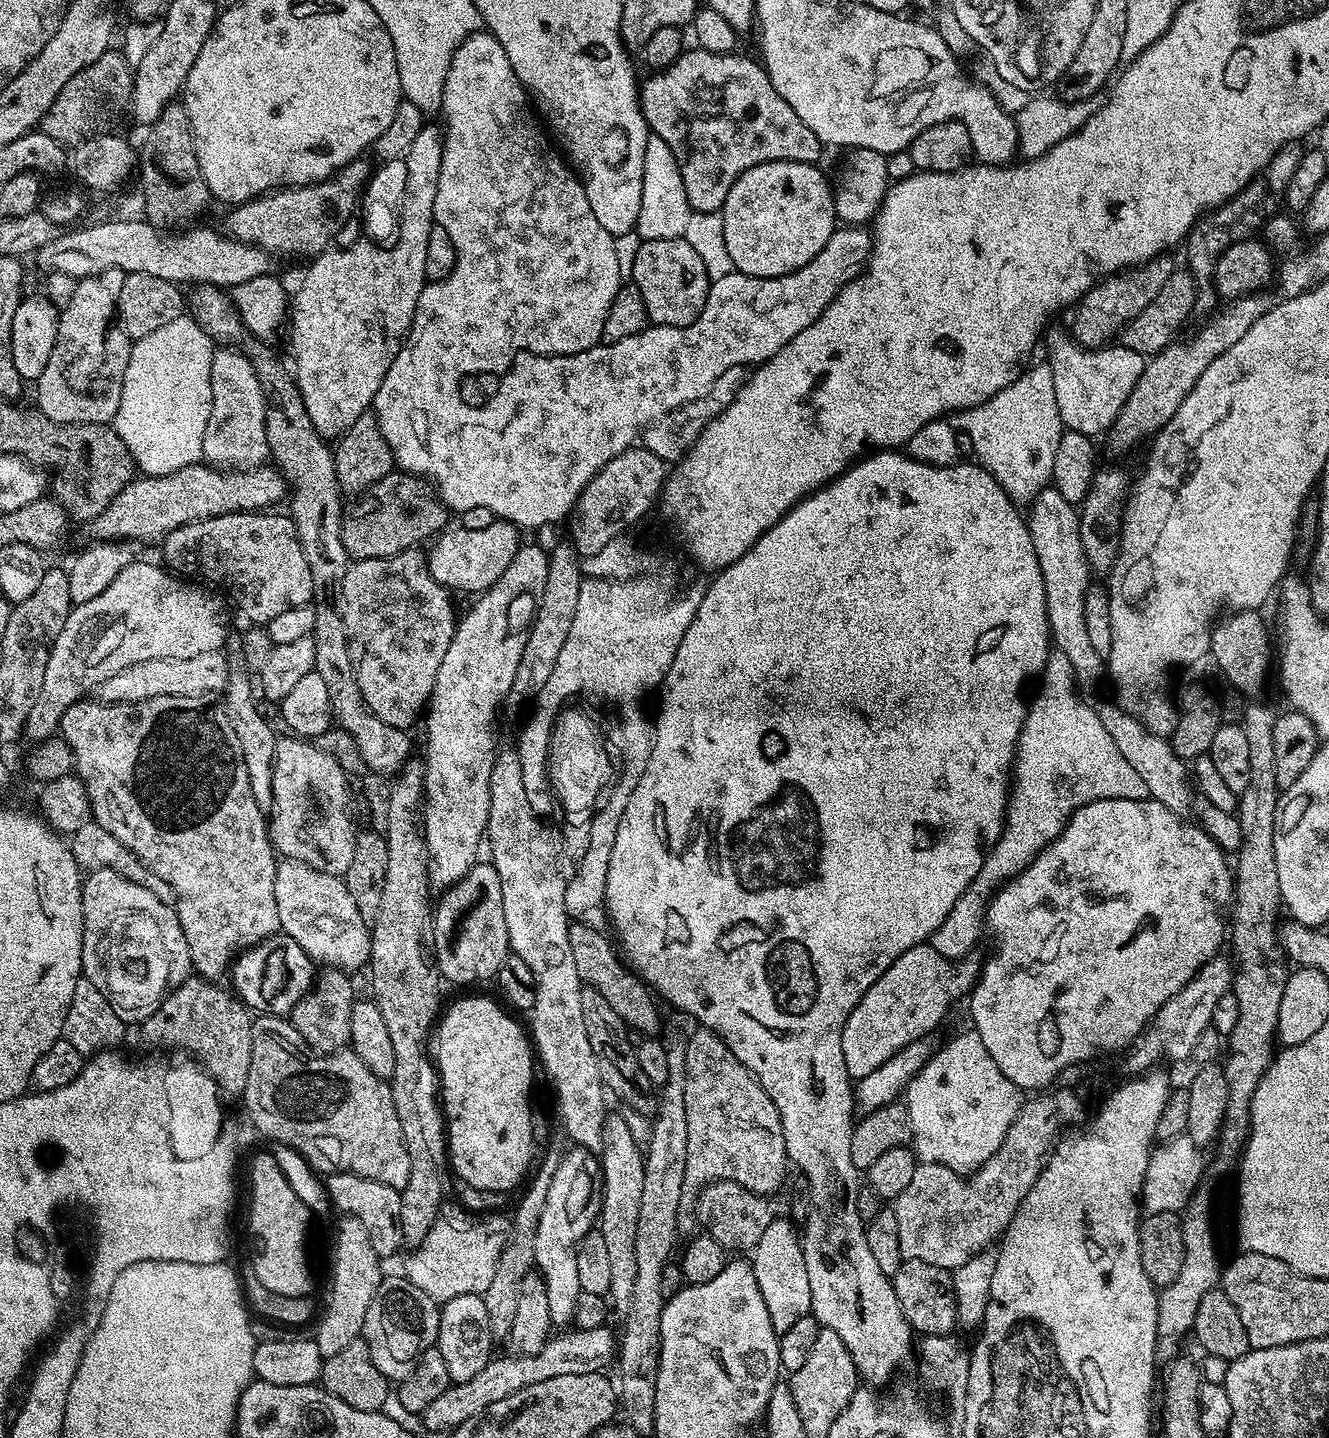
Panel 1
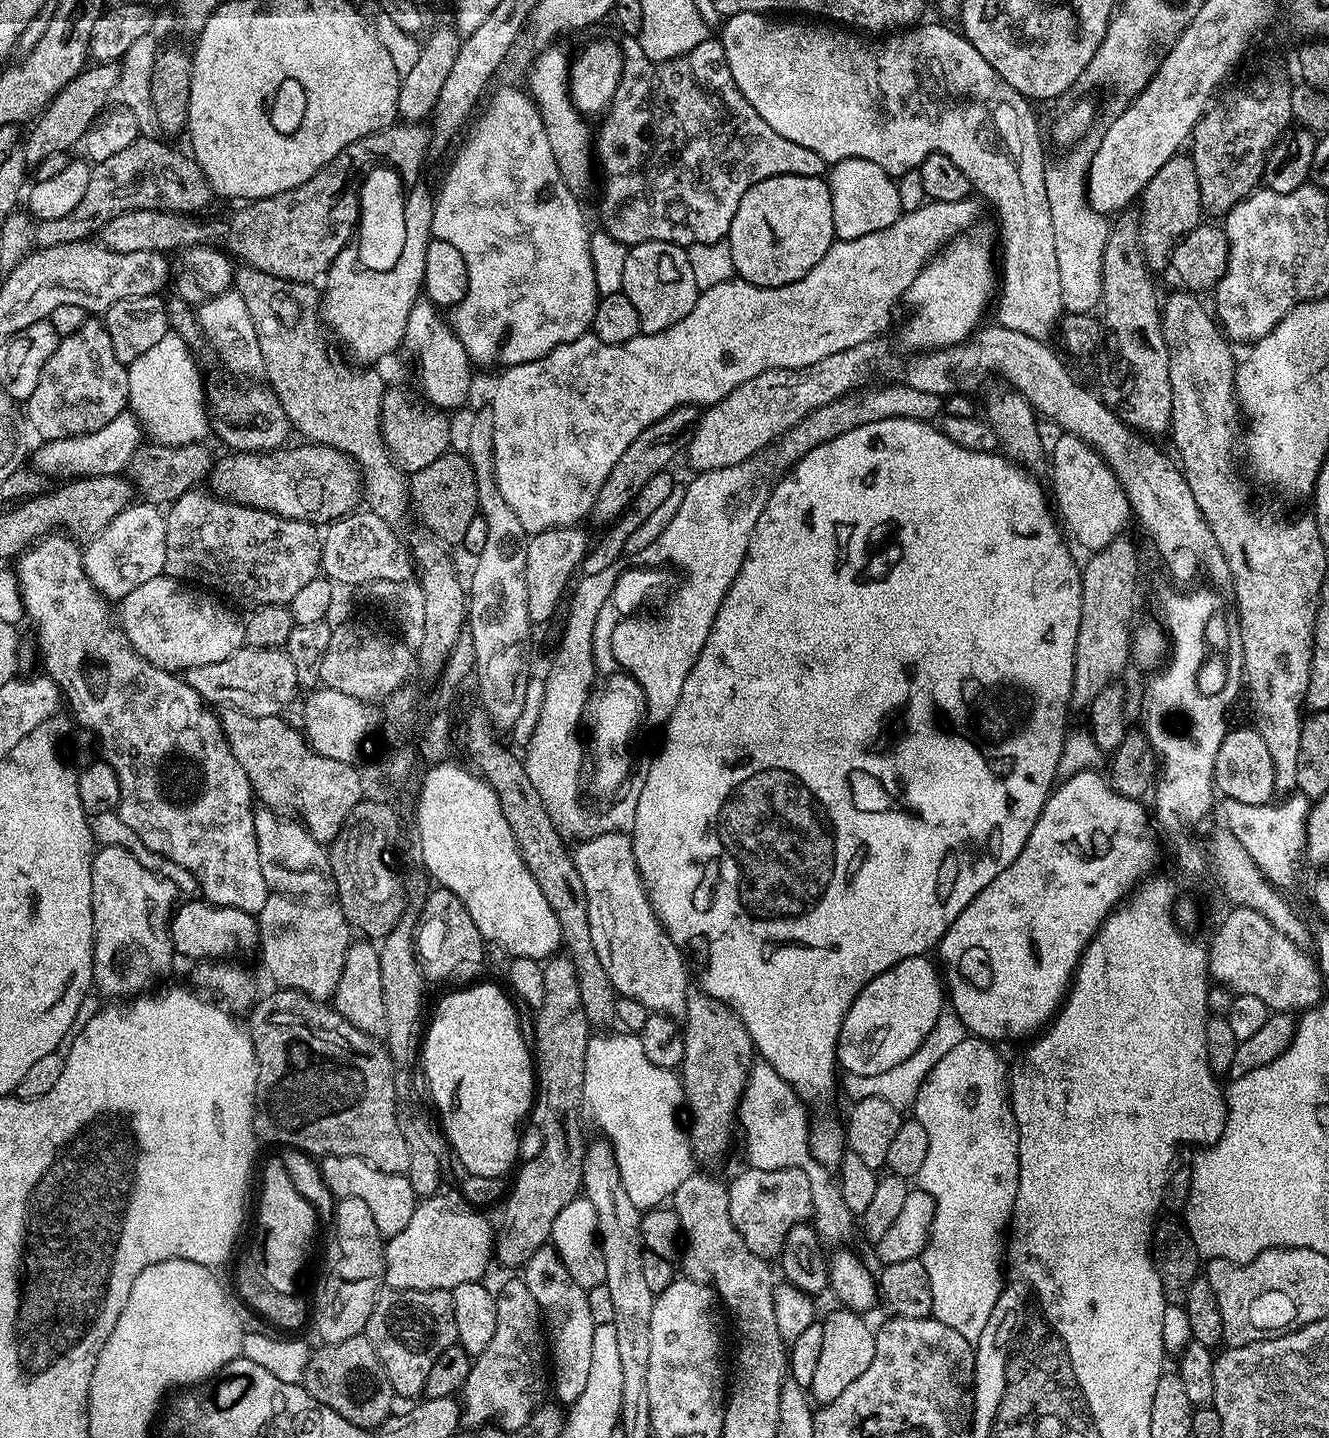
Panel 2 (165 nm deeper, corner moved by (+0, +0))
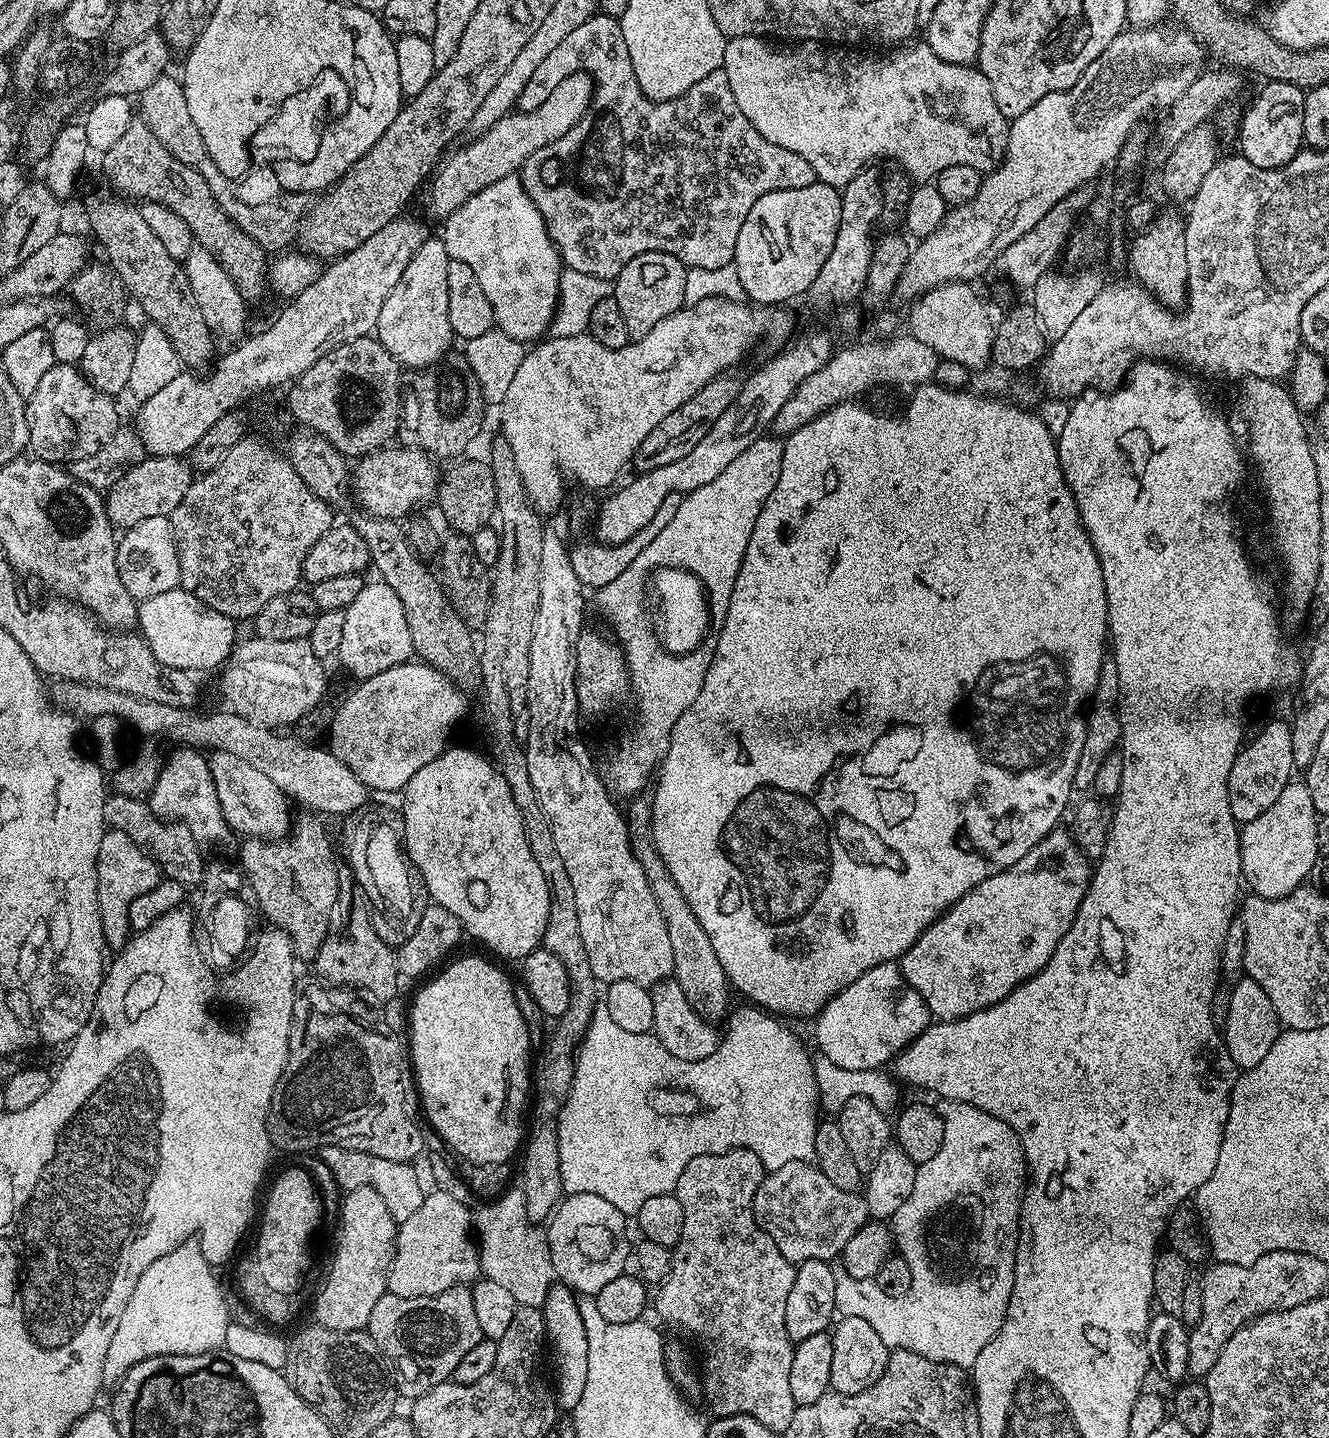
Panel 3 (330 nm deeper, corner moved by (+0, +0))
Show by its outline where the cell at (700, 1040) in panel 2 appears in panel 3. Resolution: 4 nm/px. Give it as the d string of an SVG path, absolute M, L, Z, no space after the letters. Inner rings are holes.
M636 798L626 808L628 822L628 836L632 840L632 849L642 862L642 870L646 870L646 878L654 890L654 902L658 902L658 910L662 910L662 922L666 922L666 934L670 937L670 947L674 950L674 966L672 976L682 986L682 994L686 994L686 1002L694 1006L698 1015L706 1020L720 1022L724 1011L728 1008L728 992L730 985L728 976L722 970L722 962L718 962L718 954L714 954L714 946L710 946L710 938L706 930L702 930L702 924L698 918L694 918L694 912L690 910L690 902L678 890L678 882L666 870L658 850L652 845L652 806L647 799Z

